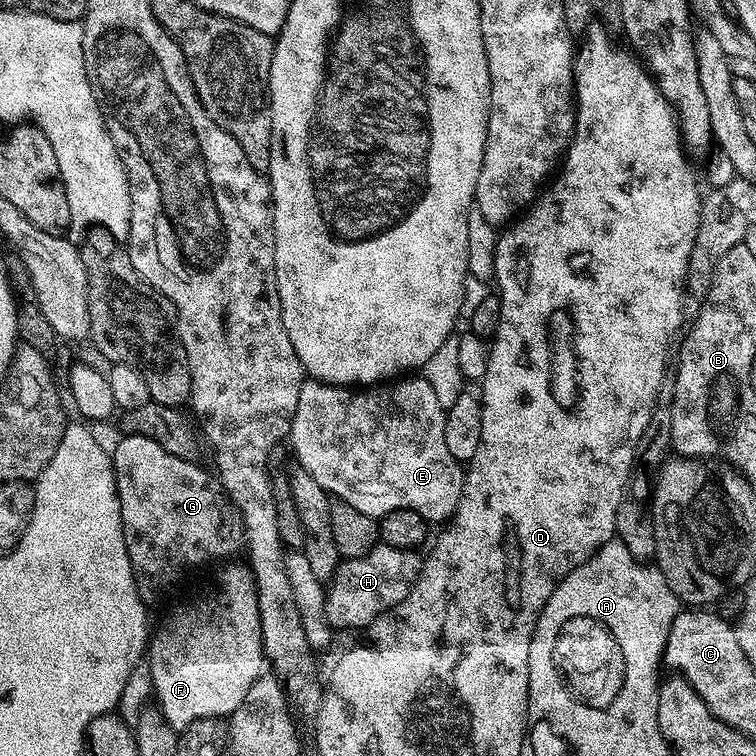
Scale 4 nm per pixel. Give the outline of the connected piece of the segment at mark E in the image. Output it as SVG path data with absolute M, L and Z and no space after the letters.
M408 374L403 378L397 378L375 386L324 384L320 380L305 379L304 385L298 390L298 410L294 410L292 431L290 433L292 452L296 455L295 463L304 468L306 474L310 474L310 478L314 478L314 482L318 482L318 486L322 486L322 490L327 492L329 497L346 501L350 506L354 506L354 510L358 510L362 514L370 514L379 518L390 514L394 510L405 508L422 514L422 518L433 525L443 525L451 520L452 515L456 513L456 507L464 493L465 474L461 461L456 460L454 454L450 454L450 450L446 447L445 411L442 402L438 402L438 397L435 396L434 390L430 387L430 382L426 382L423 375L420 374Z

